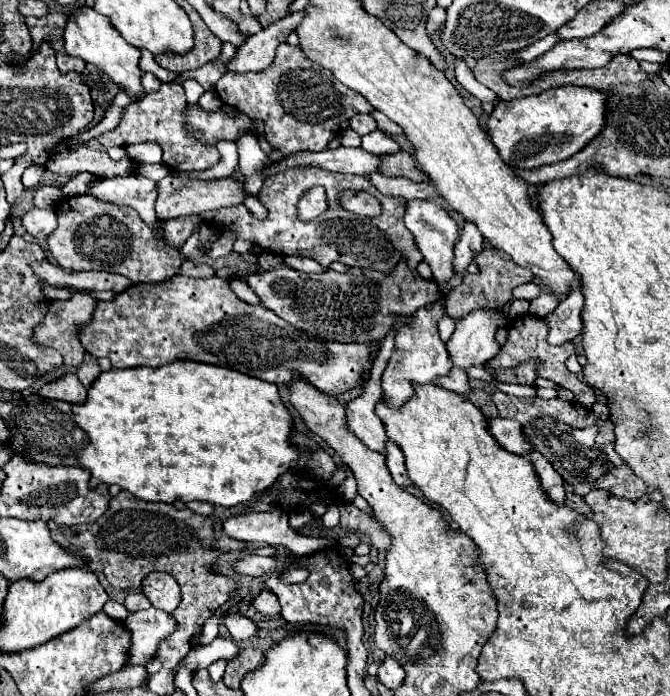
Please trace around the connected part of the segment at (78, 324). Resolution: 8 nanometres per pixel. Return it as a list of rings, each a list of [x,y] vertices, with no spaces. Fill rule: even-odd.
[[[72,293],[72,297],[66,301],[52,301],[52,305],[46,313],[46,319],[40,323],[40,327],[36,327],[36,341],[56,349],[64,357],[66,365],[78,367],[84,357],[84,347],[80,343],[80,331],[86,323],[92,321],[96,303],[98,303],[98,299],[92,297],[90,293]]]

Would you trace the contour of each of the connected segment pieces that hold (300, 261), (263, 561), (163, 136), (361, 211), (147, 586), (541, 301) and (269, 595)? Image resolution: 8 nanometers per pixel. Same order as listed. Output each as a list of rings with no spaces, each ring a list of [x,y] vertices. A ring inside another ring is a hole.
[[[284,257],[284,263],[290,267],[290,269],[296,269],[296,271],[304,271],[304,273],[320,273],[324,271],[324,267],[320,263],[316,263],[314,259],[308,259],[308,257]]]
[[[248,555],[234,565],[236,571],[244,575],[254,575],[254,577],[274,573],[276,567],[278,567],[278,557],[262,557],[262,555]]]
[[[162,83],[162,87],[154,93],[148,93],[140,103],[128,105],[122,113],[122,121],[114,131],[108,131],[98,137],[104,147],[128,147],[132,143],[154,141],[164,151],[164,163],[174,171],[204,171],[214,167],[220,161],[220,153],[216,147],[208,147],[208,143],[196,143],[192,135],[188,135],[188,103],[184,97],[184,87],[178,83]]]
[[[354,191],[354,193],[344,193],[342,195],[342,207],[348,211],[354,211],[358,215],[378,215],[380,213],[380,203],[372,195],[364,191]]]
[[[152,571],[150,575],[144,577],[140,589],[154,607],[164,609],[168,613],[172,613],[180,603],[180,587],[178,587],[176,579],[168,573]]]
[[[544,291],[536,299],[530,301],[530,315],[544,317],[544,315],[552,313],[552,309],[556,309],[556,305],[558,305],[558,297],[548,293],[548,291]]]
[[[270,589],[262,591],[262,593],[256,597],[254,607],[256,607],[256,611],[260,611],[264,617],[274,617],[274,619],[276,619],[276,617],[280,615],[280,603],[278,603],[278,597],[276,597]]]

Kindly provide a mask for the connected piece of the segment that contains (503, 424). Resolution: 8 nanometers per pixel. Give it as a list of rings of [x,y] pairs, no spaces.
[[[492,417],[488,419],[488,431],[490,435],[498,441],[500,447],[504,447],[510,453],[516,455],[526,455],[532,447],[524,439],[520,423],[514,419],[502,419],[502,417]]]

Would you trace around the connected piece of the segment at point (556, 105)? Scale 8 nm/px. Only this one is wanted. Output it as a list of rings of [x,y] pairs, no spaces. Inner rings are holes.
[[[558,87],[540,95],[522,97],[516,101],[502,101],[500,105],[494,107],[486,125],[488,125],[490,141],[494,143],[494,147],[498,149],[504,161],[518,161],[512,163],[512,167],[516,169],[532,169],[532,167],[560,163],[576,155],[592,137],[600,133],[604,125],[604,109],[606,109],[606,95],[600,91],[586,87]]]

